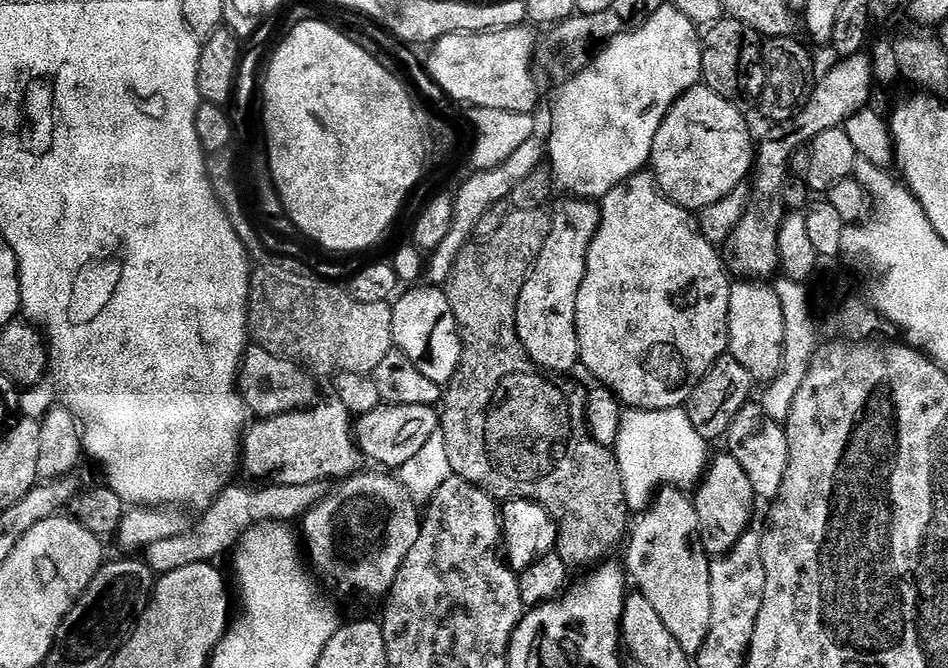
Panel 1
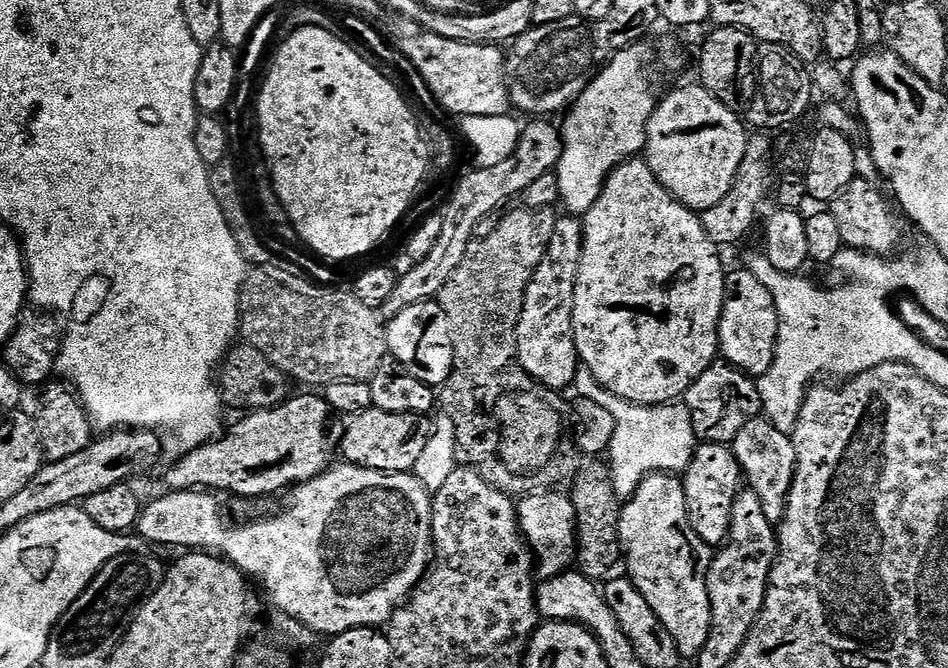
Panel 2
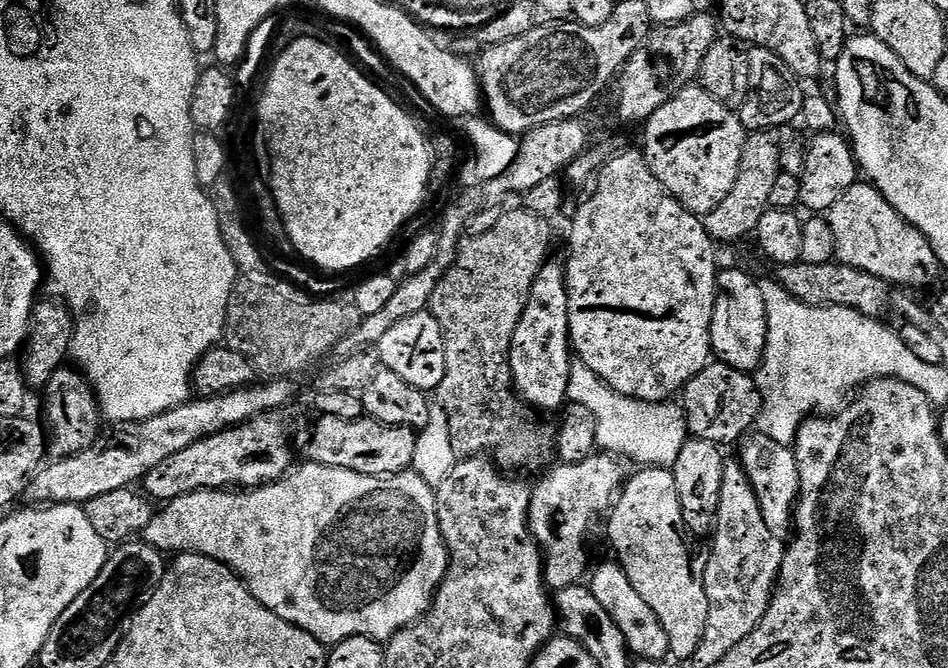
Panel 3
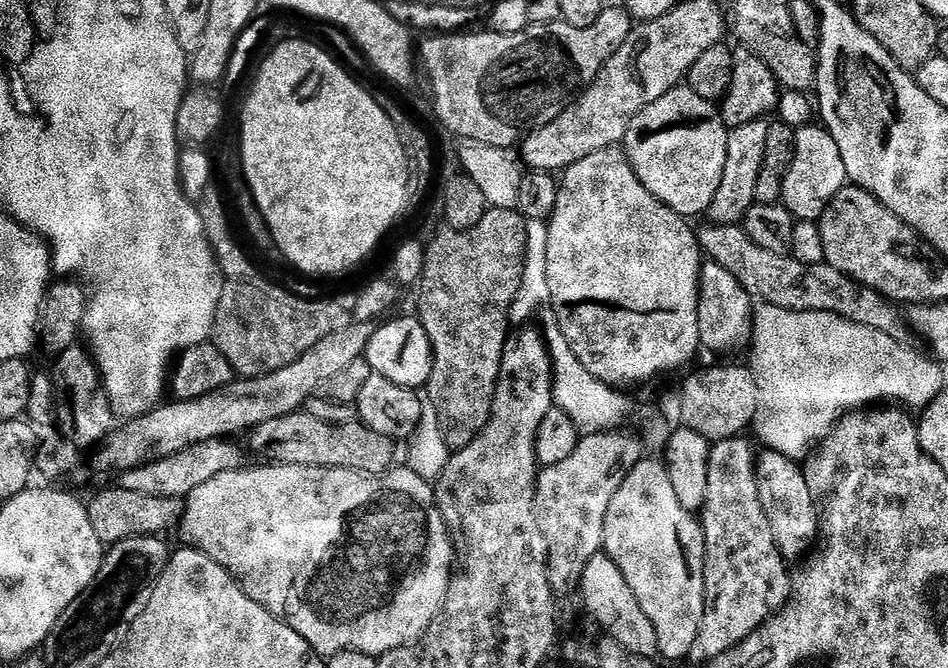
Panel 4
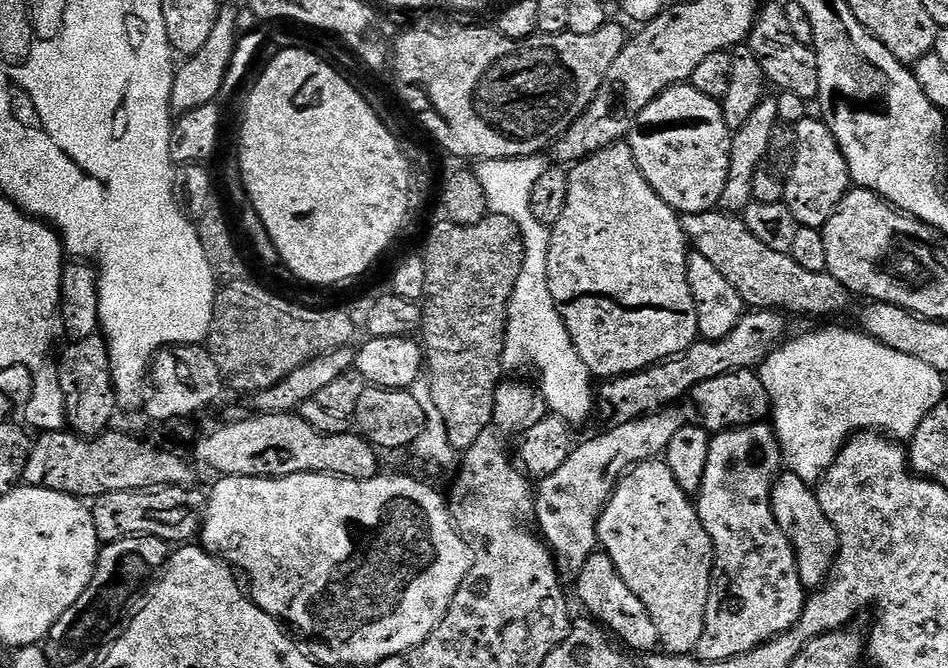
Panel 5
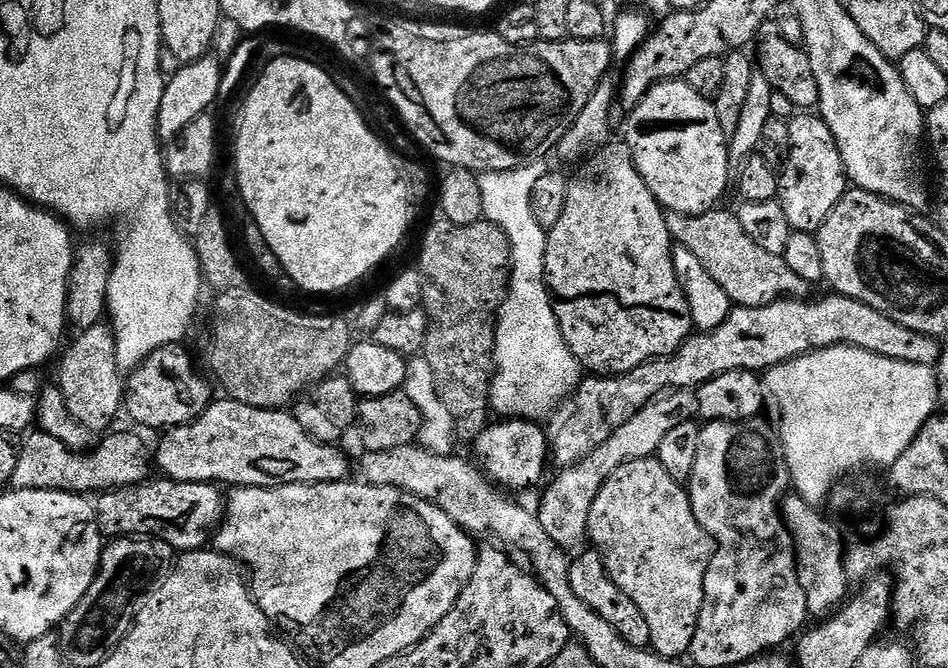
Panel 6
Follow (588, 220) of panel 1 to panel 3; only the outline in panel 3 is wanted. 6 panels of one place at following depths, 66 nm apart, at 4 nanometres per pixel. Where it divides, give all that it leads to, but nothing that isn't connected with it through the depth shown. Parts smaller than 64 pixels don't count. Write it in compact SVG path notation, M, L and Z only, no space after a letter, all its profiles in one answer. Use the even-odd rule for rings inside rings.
M555 258L544 261L540 273L534 278L534 286L530 290L530 298L526 302L526 310L518 322L518 330L514 330L514 342L510 350L510 366L512 367L512 383L525 404L533 409L565 407L570 386L570 370L574 363L574 351L568 334L568 273L565 265Z

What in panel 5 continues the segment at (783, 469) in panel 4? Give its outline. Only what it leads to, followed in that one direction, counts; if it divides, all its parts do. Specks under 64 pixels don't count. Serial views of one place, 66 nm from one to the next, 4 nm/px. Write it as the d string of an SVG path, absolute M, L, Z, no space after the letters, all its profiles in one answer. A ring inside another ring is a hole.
M781 471L772 484L772 513L778 526L792 543L800 581L804 583L805 589L819 589L832 571L832 561L837 549L840 548L840 543L838 530L834 530L830 518L826 518L815 491L792 472Z

